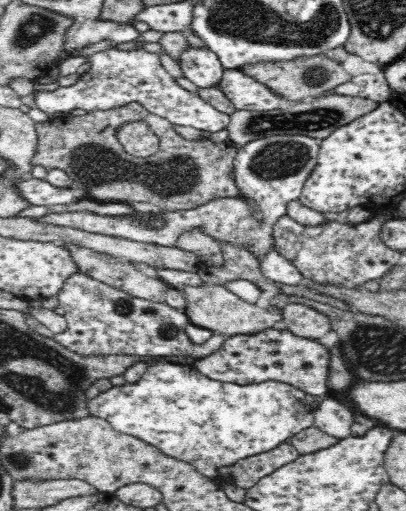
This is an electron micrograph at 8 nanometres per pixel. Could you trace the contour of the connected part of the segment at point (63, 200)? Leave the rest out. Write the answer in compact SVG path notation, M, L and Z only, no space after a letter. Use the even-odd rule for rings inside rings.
M36 179L19 181L17 194L32 205L56 206L56 204L70 204L77 201L74 188L58 188L47 181Z

